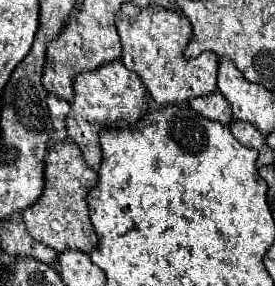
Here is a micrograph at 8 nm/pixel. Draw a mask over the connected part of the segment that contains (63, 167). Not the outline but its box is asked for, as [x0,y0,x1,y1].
[22,141,98,253]

